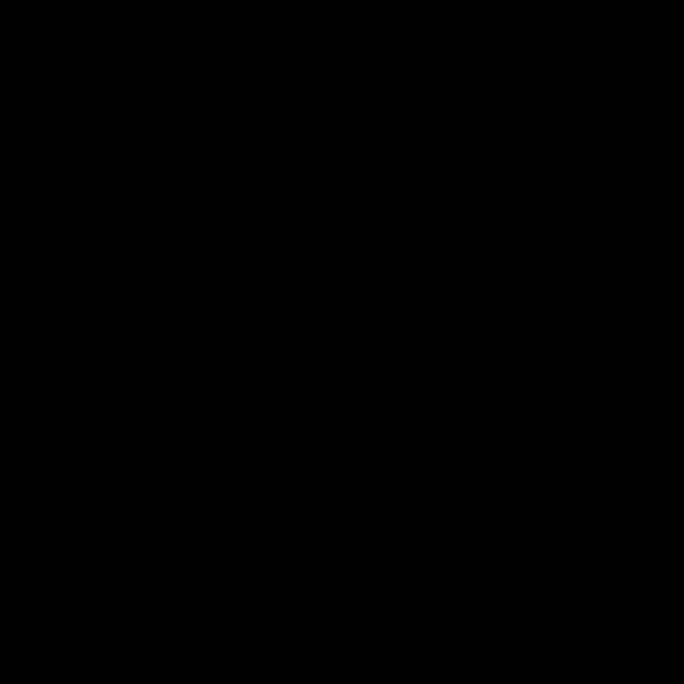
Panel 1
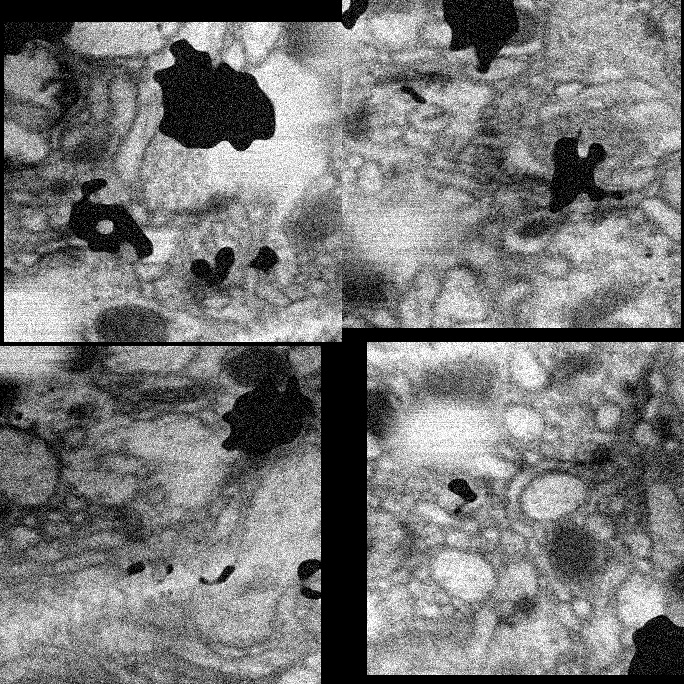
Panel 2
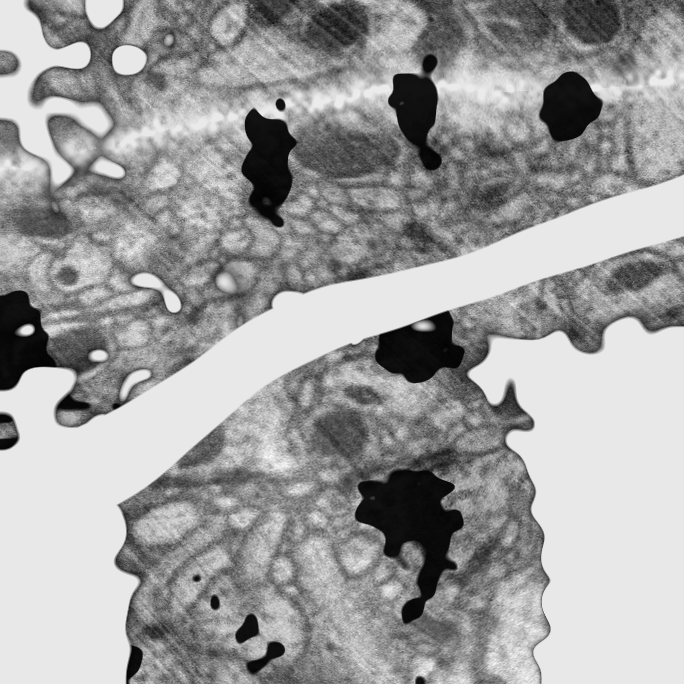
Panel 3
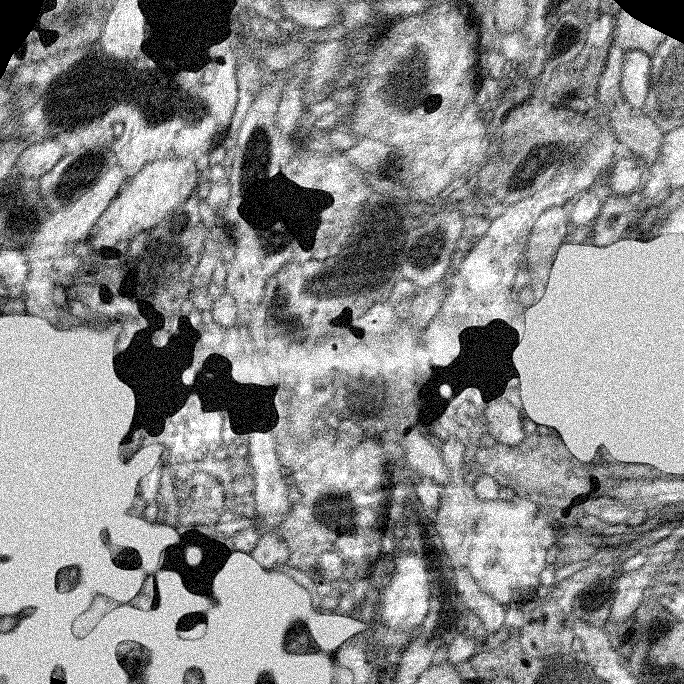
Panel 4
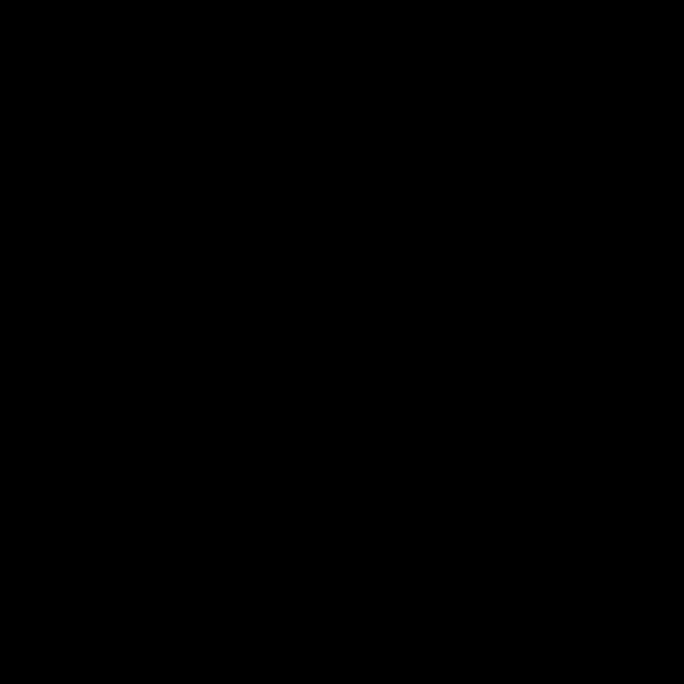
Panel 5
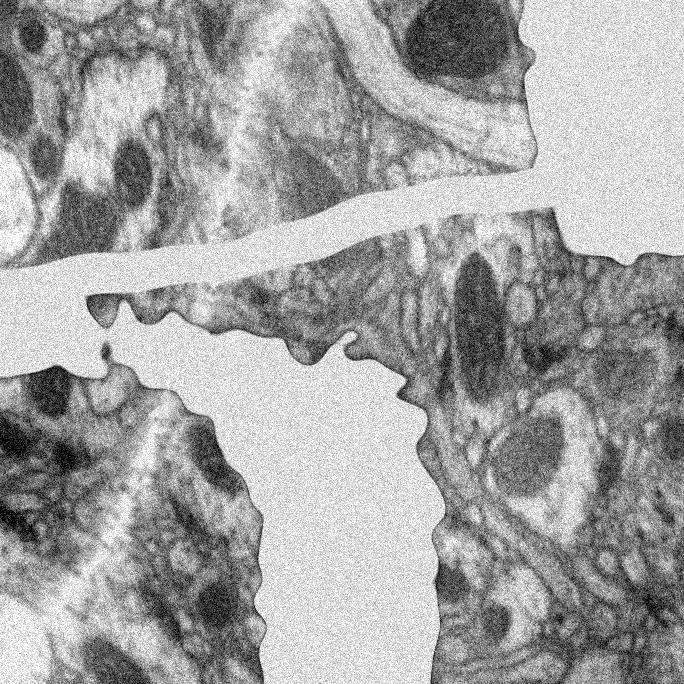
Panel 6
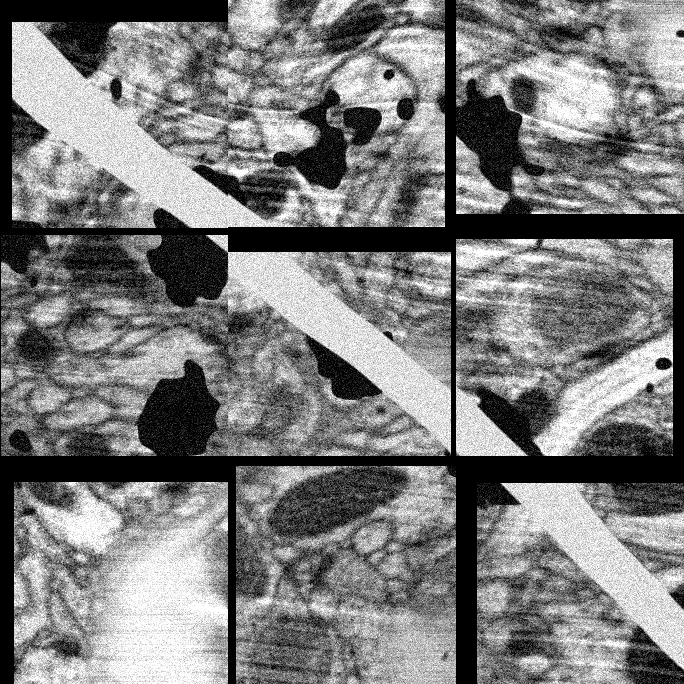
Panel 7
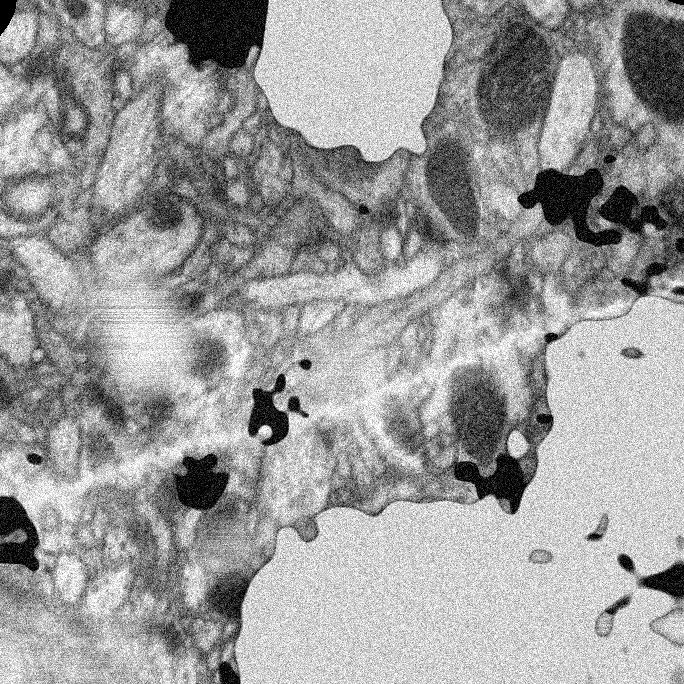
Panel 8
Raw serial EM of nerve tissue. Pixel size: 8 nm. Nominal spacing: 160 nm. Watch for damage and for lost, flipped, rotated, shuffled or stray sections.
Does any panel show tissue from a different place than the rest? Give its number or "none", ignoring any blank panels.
none

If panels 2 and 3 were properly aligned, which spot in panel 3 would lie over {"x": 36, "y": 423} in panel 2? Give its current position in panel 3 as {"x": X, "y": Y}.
{"x": 393, "y": 63}

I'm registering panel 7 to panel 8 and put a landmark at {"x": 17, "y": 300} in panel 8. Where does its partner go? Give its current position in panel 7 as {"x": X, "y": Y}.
{"x": 286, "y": 15}

